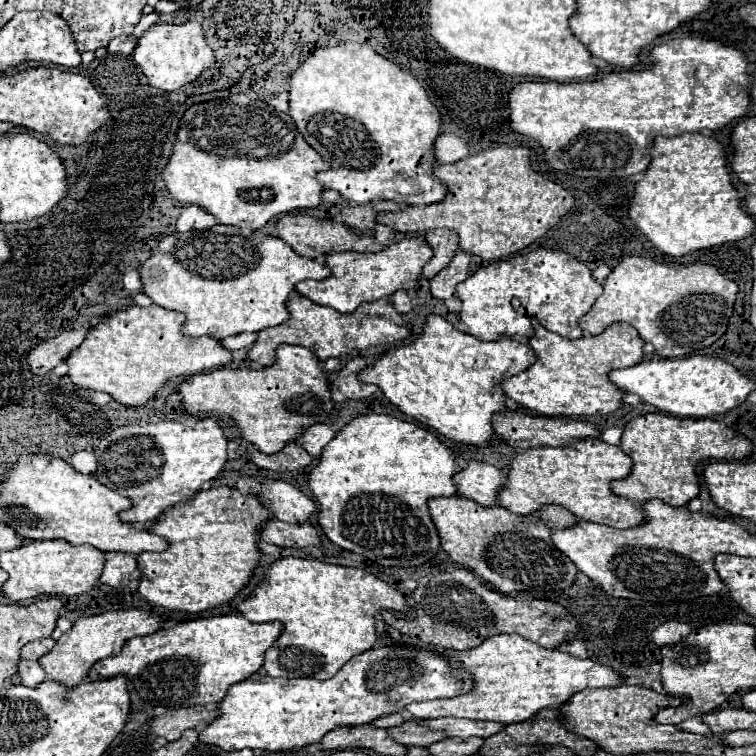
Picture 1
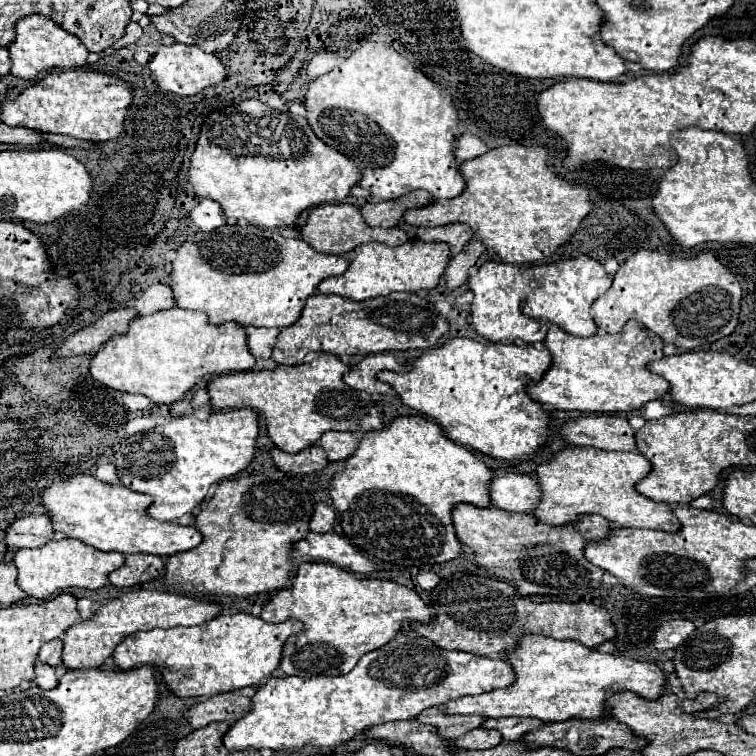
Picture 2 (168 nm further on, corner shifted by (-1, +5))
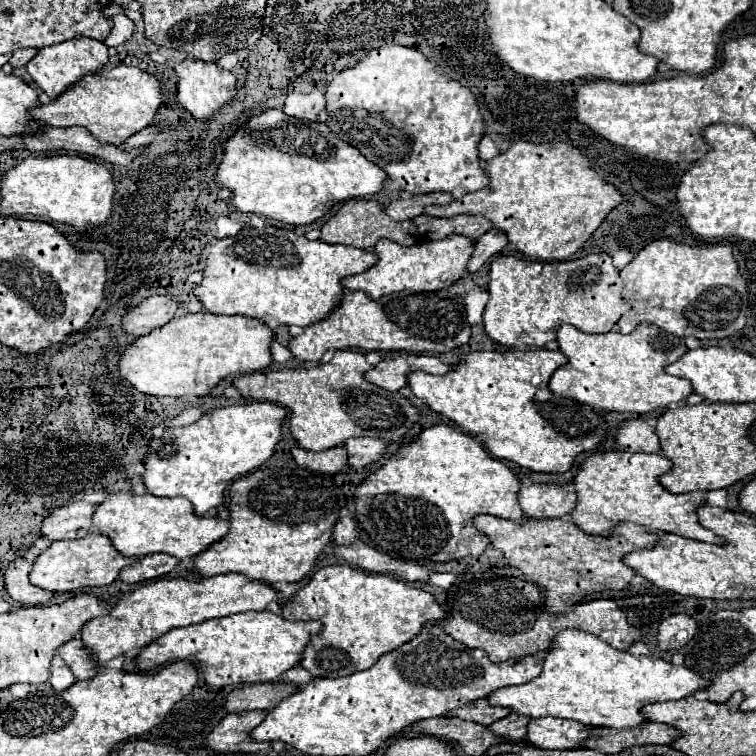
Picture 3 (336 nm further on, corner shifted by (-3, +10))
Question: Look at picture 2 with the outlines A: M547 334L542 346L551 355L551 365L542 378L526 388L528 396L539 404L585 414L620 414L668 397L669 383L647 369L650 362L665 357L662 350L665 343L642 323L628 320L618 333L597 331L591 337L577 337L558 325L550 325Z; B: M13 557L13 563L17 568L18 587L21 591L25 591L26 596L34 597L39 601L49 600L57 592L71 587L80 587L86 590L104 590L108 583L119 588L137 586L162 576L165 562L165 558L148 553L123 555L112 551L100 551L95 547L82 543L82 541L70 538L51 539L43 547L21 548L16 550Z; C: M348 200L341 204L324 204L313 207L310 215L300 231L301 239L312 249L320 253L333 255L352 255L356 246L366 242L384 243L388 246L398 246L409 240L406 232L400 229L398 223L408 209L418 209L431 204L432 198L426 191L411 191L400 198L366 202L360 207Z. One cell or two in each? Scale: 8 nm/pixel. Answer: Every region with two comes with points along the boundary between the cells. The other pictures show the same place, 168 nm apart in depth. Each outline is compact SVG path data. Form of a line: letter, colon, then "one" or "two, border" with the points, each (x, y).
A: one
B: two, border (124, 555), (123, 563), (108, 576), (108, 582)
C: two, border (359, 207), (359, 213), (362, 218), (372, 227), (396, 226)

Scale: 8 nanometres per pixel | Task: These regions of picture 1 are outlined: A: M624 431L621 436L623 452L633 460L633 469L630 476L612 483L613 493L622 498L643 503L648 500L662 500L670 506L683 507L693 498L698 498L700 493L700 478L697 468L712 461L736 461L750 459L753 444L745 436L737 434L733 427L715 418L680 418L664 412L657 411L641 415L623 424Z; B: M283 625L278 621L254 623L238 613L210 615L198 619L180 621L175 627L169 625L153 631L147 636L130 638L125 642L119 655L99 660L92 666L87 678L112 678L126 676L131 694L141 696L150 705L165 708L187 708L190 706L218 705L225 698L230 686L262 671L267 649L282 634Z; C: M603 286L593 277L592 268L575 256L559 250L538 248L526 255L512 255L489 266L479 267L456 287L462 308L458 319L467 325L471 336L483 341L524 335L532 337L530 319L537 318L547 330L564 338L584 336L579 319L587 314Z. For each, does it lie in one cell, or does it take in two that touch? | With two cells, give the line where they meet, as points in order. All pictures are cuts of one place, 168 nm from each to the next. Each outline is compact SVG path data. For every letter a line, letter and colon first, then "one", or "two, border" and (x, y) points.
A: one
B: one
C: one

